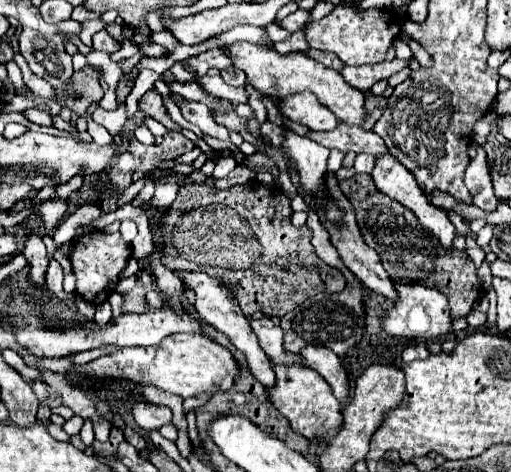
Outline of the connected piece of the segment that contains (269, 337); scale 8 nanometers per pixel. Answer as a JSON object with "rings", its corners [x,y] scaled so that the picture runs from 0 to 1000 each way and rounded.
{"rings":[[[505,669],[497,678],[489,678],[505,720],[509,720],[509,737],[528,754],[528,763],[536,771],[595,771],[595,754],[575,750],[575,746],[560,746],[556,737],[556,703],[548,691],[532,686],[532,678],[524,669]]]}

